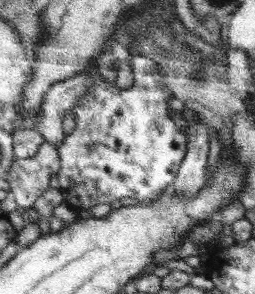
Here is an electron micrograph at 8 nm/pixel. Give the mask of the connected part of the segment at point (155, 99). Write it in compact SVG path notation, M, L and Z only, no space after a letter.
M144 55L129 58L134 73L132 86L119 88L116 84L112 85L96 70L90 94L72 113L77 123L76 128L59 146L63 160L62 170L58 174L60 189L64 193L65 202L79 212L91 211L98 204L115 206L120 198L136 198L140 202L157 200L176 180L182 158L187 153L189 138L186 138L186 132L182 132L170 118L166 101L172 94L162 82L153 59Z

